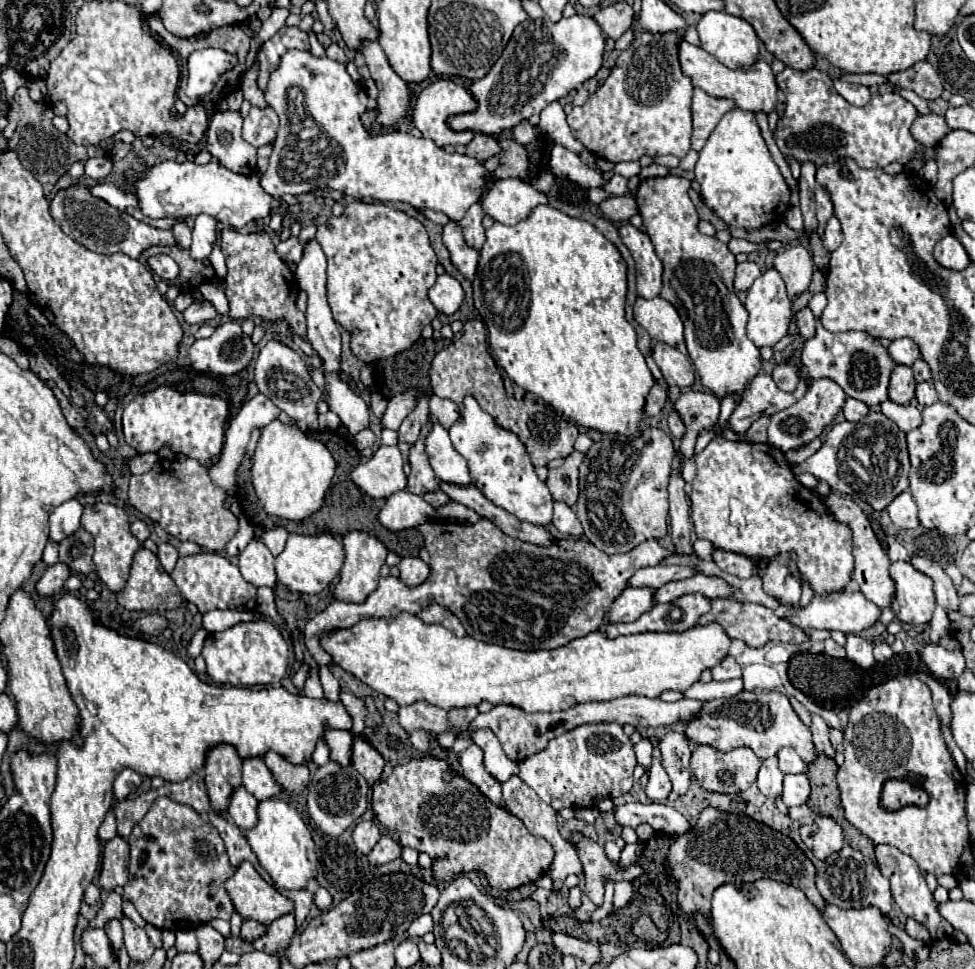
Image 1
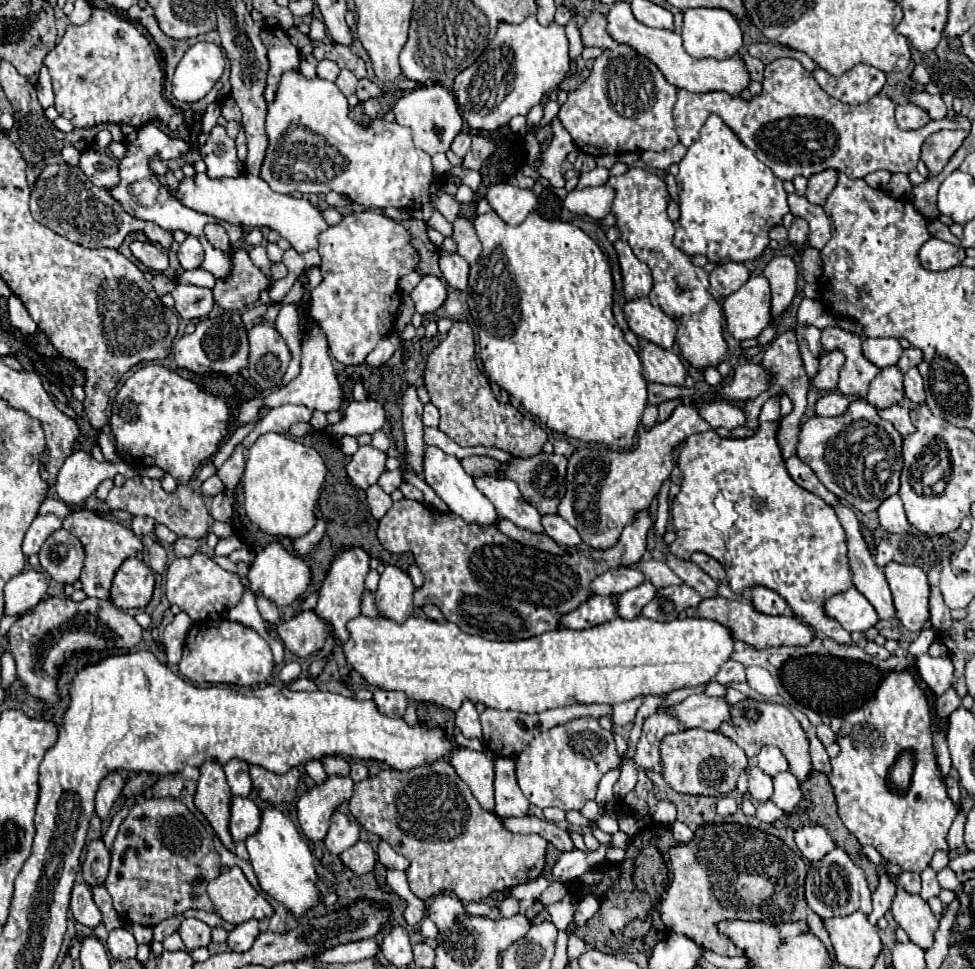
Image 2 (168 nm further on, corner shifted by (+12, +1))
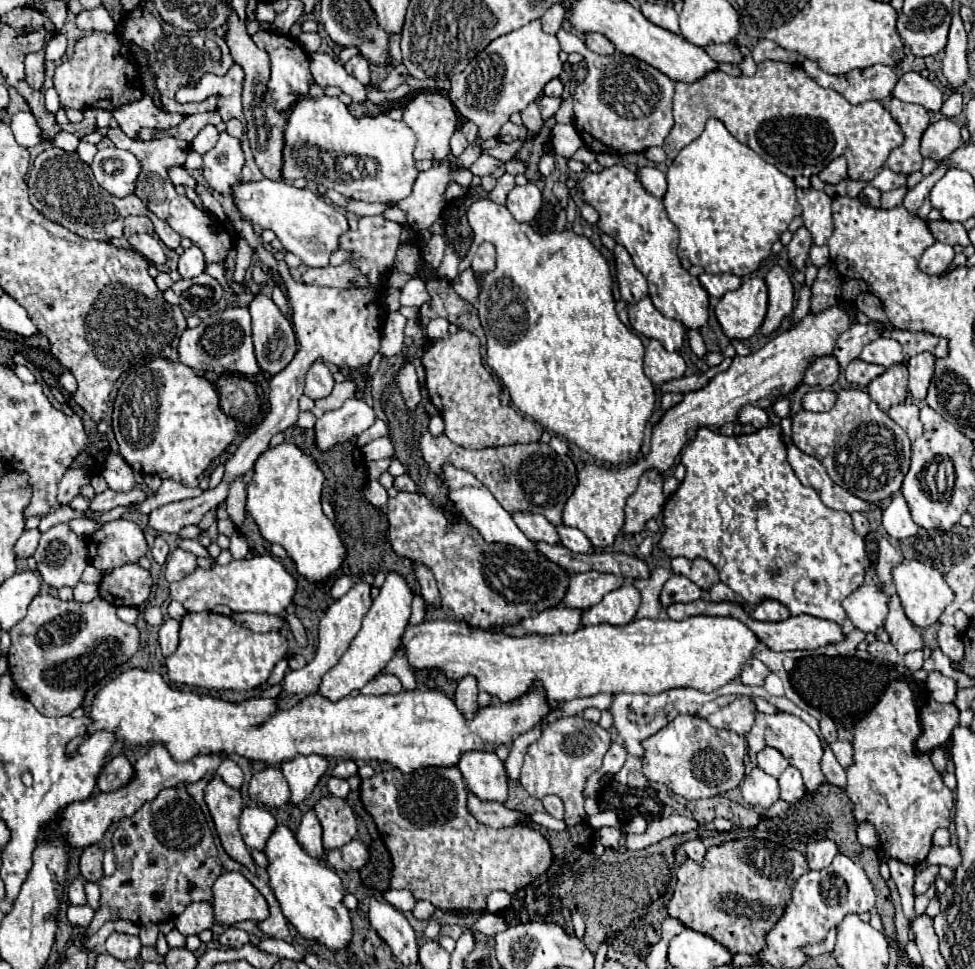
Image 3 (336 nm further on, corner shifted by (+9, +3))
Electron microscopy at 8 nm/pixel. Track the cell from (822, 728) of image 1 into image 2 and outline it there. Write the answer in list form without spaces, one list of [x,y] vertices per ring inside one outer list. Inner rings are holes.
[[[816,735],[810,737],[810,757],[812,757],[812,765],[816,771],[822,771],[826,775],[830,775],[832,767],[830,767],[830,757],[824,749],[824,745],[820,743],[820,739]]]

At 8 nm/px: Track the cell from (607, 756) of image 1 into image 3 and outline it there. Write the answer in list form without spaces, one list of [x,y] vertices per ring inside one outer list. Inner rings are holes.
[[[581,715],[563,717],[543,731],[541,739],[535,741],[527,753],[525,763],[521,767],[521,785],[529,791],[531,797],[543,799],[547,795],[555,795],[565,805],[565,823],[569,827],[585,821],[583,811],[583,789],[587,779],[601,769],[603,757],[611,747],[611,735],[599,723],[591,723]]]

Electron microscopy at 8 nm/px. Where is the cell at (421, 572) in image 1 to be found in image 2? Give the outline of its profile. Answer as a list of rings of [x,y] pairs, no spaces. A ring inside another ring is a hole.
[[[386,565],[386,571],[380,575],[380,585],[374,593],[378,615],[396,623],[404,623],[414,611],[412,595],[414,585],[410,575],[396,565]]]

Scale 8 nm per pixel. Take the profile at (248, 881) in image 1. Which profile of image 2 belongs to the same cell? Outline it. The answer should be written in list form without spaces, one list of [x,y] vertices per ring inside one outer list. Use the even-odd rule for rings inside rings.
[[[240,867],[224,869],[214,881],[208,883],[208,895],[216,905],[216,913],[234,925],[248,919],[272,917],[270,903],[246,881]]]

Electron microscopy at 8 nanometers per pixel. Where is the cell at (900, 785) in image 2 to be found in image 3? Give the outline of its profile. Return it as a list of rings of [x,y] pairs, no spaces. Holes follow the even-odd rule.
[[[929,701],[921,707],[921,725],[923,733],[915,743],[919,753],[931,753],[935,747],[943,747],[953,727],[959,723],[959,709],[953,703]]]

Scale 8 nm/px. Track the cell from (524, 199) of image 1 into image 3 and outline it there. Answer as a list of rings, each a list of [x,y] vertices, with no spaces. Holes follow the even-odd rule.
[[[527,183],[525,187],[515,185],[507,195],[507,209],[519,223],[529,223],[541,209],[541,203],[541,191],[533,183]]]

